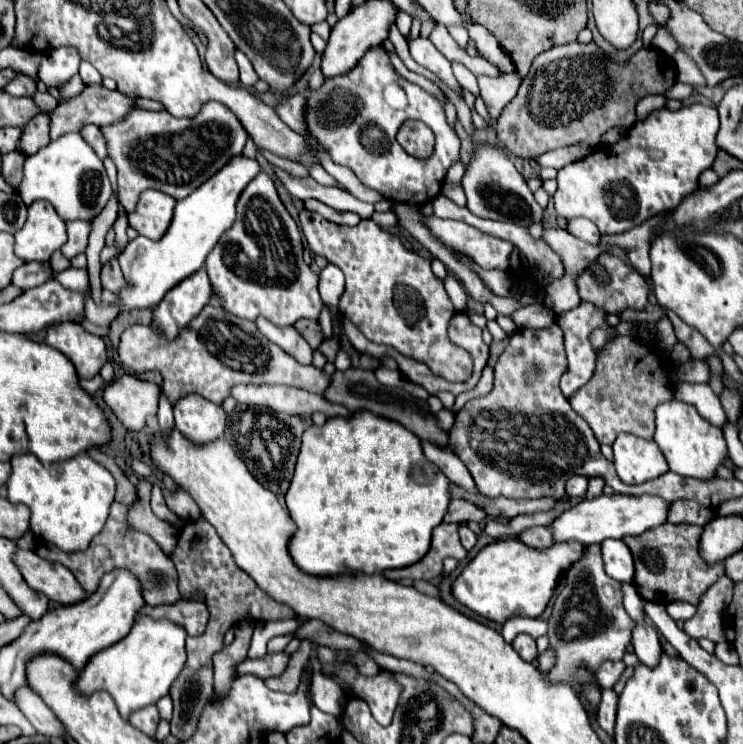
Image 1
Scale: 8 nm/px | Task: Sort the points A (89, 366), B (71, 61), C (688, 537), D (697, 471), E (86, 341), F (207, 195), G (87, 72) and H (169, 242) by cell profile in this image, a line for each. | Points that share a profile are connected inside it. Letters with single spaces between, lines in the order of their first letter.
A E
B
C
D
F H
G

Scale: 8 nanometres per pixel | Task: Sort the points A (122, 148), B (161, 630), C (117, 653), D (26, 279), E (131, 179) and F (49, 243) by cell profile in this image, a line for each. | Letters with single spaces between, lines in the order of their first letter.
A E
B C
D
F

